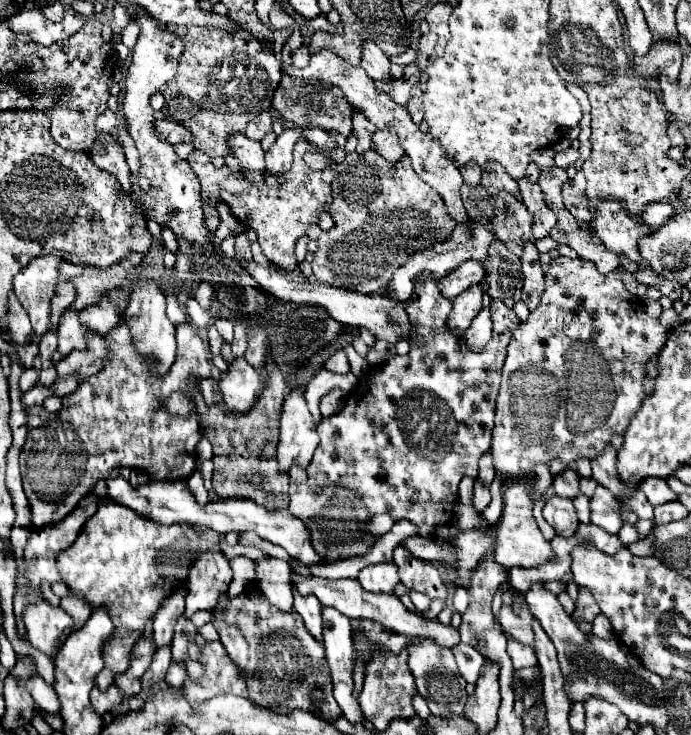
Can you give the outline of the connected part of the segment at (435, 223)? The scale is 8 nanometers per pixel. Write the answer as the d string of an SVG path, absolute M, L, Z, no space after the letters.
M373 148L365 154L351 152L337 166L333 182L333 228L317 240L319 248L313 254L313 274L319 284L359 290L373 294L385 288L393 272L407 258L433 242L445 242L455 228L443 198L431 190L411 168L407 156L393 166Z

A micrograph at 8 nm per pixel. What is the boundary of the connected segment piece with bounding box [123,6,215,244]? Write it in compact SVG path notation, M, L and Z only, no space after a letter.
M141 6L135 8L133 20L139 24L141 32L137 38L137 44L133 48L133 58L129 64L127 80L125 80L125 100L123 100L123 112L129 122L129 134L135 140L135 146L141 156L141 170L139 174L131 176L131 188L133 198L131 202L141 208L141 198L145 200L145 212L157 220L161 226L175 232L177 238L185 238L189 242L205 244L213 240L213 232L205 224L203 214L203 200L199 194L199 180L193 174L187 160L181 160L171 144L167 144L163 138L155 132L155 110L149 104L149 98L159 92L163 84L167 84L171 78L175 78L177 62L183 52L183 42L177 34L169 32L167 28L161 30L159 22Z

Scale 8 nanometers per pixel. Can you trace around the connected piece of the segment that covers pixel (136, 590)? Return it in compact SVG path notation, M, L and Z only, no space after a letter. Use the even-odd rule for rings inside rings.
M99 502L97 512L85 522L79 538L57 556L57 568L69 590L87 598L91 606L107 606L115 624L115 636L103 650L105 666L97 674L99 690L107 690L115 674L129 668L131 650L139 634L143 634L147 620L151 620L167 600L173 584L187 578L199 554L191 552L191 536L195 534L193 524L175 522L165 526L131 508ZM131 632L137 634L131 636Z

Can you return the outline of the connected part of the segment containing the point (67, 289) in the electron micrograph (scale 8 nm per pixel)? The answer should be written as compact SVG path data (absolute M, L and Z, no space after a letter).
M59 282L57 284L57 292L55 292L55 296L51 298L51 330L55 330L57 328L57 322L59 322L59 318L61 318L61 314L71 306L71 302L73 302L73 298L75 298L75 288L73 288L73 284L71 282Z

